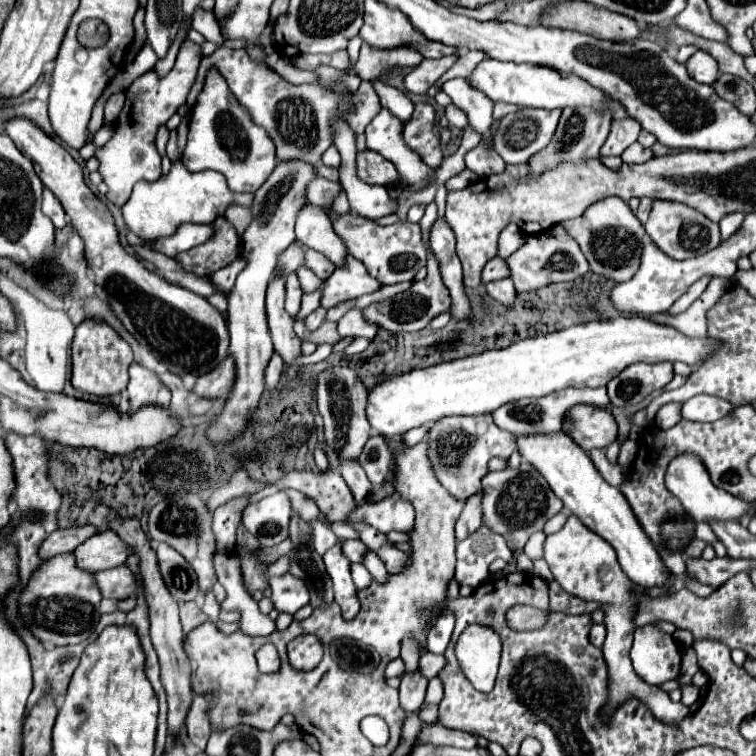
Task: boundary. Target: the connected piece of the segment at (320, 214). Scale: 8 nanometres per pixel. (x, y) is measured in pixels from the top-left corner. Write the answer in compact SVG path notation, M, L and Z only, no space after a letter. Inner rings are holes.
M307 203L299 209L295 221L295 235L301 245L323 253L337 269L345 267L347 249L339 235L335 235L331 221L321 207Z

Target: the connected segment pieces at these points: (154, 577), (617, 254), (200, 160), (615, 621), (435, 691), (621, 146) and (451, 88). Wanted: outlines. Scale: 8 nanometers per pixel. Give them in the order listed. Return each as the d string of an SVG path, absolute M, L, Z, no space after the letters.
M125 519L125 521L111 521L111 529L117 531L117 535L131 547L135 555L139 555L139 569L141 569L141 581L145 587L145 601L149 607L149 619L151 619L151 641L153 647L159 655L161 663L161 683L167 691L167 703L169 703L169 715L167 715L167 733L171 739L179 739L185 733L185 719L187 711L193 701L193 691L191 691L191 661L183 651L183 633L181 633L181 623L179 623L179 609L177 601L171 597L167 591L159 569L157 569L157 557L155 551L151 549L143 529L139 527L137 519Z
M619 197L601 199L593 205L589 205L581 217L563 221L559 225L565 229L565 233L571 239L575 239L579 243L593 273L599 273L613 281L623 283L623 281L631 279L633 273L639 269L639 257L643 251L641 239L645 237L645 231L643 231L639 219L633 215L633 211L629 209L629 205L623 199L619 199Z
M215 69L207 73L205 87L191 111L187 147L181 159L189 171L213 169L223 173L229 189L243 193L255 193L275 169L275 145L263 127L251 123L247 111L243 111L227 81Z
M571 515L561 531L547 535L545 561L547 561L555 581L559 581L559 585L567 593L577 595L577 597L587 599L587 601L605 603L603 611L605 611L607 639L603 645L603 657L607 663L607 679L609 679L607 691L609 691L609 695L607 695L607 703L599 711L599 719L607 721L611 711L615 711L627 699L639 699L657 721L661 719L661 723L667 723L667 725L681 723L687 717L689 707L685 707L681 703L673 703L661 687L649 685L633 671L633 665L629 659L629 649L631 649L631 641L633 641L631 635L635 631L635 625L633 625L635 601L629 597L629 589L631 587L635 587L639 591L643 591L643 589L637 587L635 583L631 583L627 579L627 575L623 575L613 547L603 537L599 537L591 529L583 527L583 523L579 523L579 519L575 515Z
M431 679L428 681L427 685L427 695L425 695L425 699L423 701L423 705L439 705L441 700L443 699L444 689L440 679Z
M625 119L623 123L613 123L611 133L609 133L605 145L601 147L601 157L621 155L631 143L637 141L639 131L641 131L641 125L635 119Z
M463 77L443 83L443 91L451 97L453 105L469 115L469 125L481 135L481 143L487 143L487 137L491 137L493 101Z

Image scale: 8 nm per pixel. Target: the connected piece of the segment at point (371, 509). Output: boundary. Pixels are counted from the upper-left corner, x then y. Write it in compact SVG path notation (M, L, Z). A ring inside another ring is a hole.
M393 491L377 505L361 505L357 511L351 513L351 519L355 521L367 521L369 525L377 527L381 533L389 531L409 531L413 527L415 511L411 503L401 497L399 491Z

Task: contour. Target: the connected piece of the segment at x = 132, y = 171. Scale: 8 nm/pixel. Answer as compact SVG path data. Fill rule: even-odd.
M185 39L177 61L173 69L165 77L157 77L157 73L151 69L137 77L127 89L125 89L125 104L120 112L115 125L115 133L103 147L95 151L95 159L99 161L99 173L103 177L103 183L109 187L107 201L123 207L131 195L131 187L137 181L157 181L161 177L161 157L155 149L155 133L161 125L167 123L167 119L187 101L189 89L195 83L197 69L201 63L201 47L193 41Z

